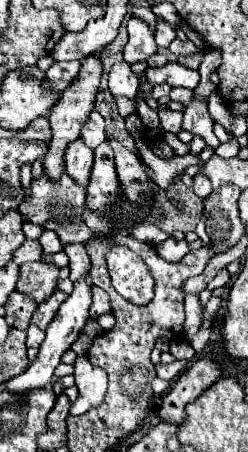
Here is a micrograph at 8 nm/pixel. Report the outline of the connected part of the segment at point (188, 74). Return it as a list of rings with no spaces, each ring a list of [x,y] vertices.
[[[168,62],[160,68],[146,68],[144,74],[146,74],[146,80],[150,86],[168,82],[170,86],[184,86],[184,88],[194,90],[200,82],[198,70],[190,70],[178,62]]]

